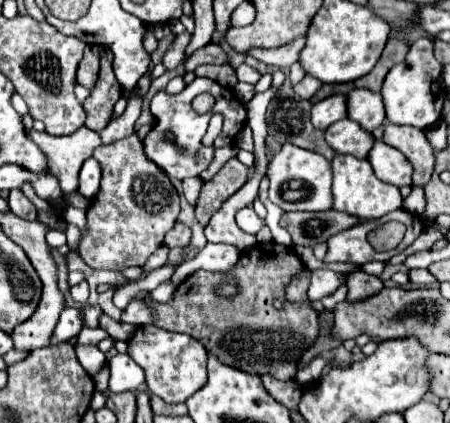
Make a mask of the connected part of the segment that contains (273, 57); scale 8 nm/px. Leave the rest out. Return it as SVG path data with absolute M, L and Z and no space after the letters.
M304 36L296 38L290 44L274 48L274 50L252 48L246 54L252 56L252 58L256 58L256 60L260 60L260 62L264 62L264 64L272 64L272 66L278 66L278 68L290 68L298 60L298 54L300 54L302 46L304 46Z

